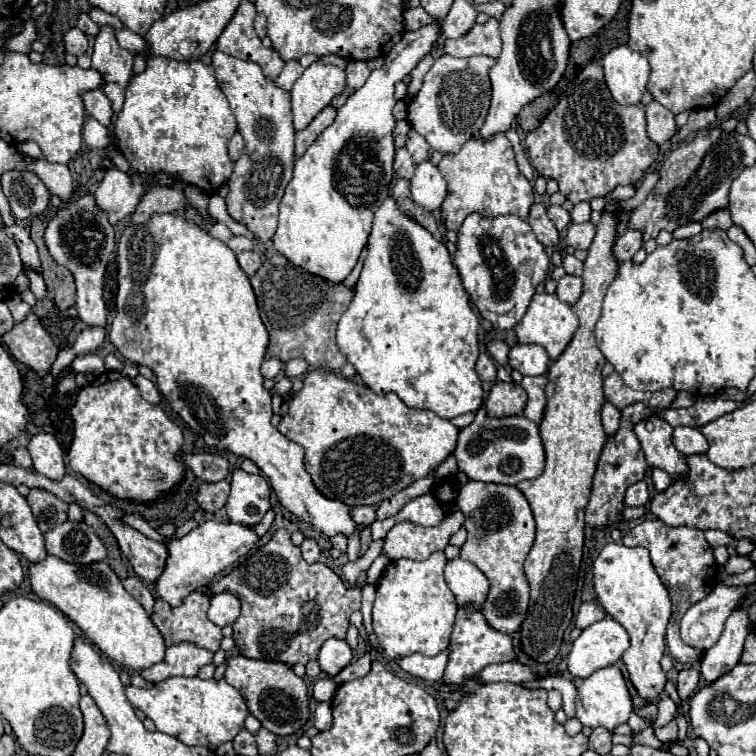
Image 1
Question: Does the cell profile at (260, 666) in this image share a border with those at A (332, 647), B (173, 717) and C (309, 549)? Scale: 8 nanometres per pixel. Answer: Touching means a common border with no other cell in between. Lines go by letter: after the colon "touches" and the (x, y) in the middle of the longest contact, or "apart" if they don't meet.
A: apart
B: touches (239, 693)
C: apart

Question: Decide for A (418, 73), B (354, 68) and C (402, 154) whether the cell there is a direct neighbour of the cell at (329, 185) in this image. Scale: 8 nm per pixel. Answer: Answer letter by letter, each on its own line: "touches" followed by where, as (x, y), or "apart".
A: touches (417, 64)
B: touches (363, 84)
C: touches (392, 163)

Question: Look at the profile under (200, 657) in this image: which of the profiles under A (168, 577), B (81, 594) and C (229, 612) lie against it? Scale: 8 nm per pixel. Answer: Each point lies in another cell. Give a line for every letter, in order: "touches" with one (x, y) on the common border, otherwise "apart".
A: apart
B: touches (155, 663)
C: apart

